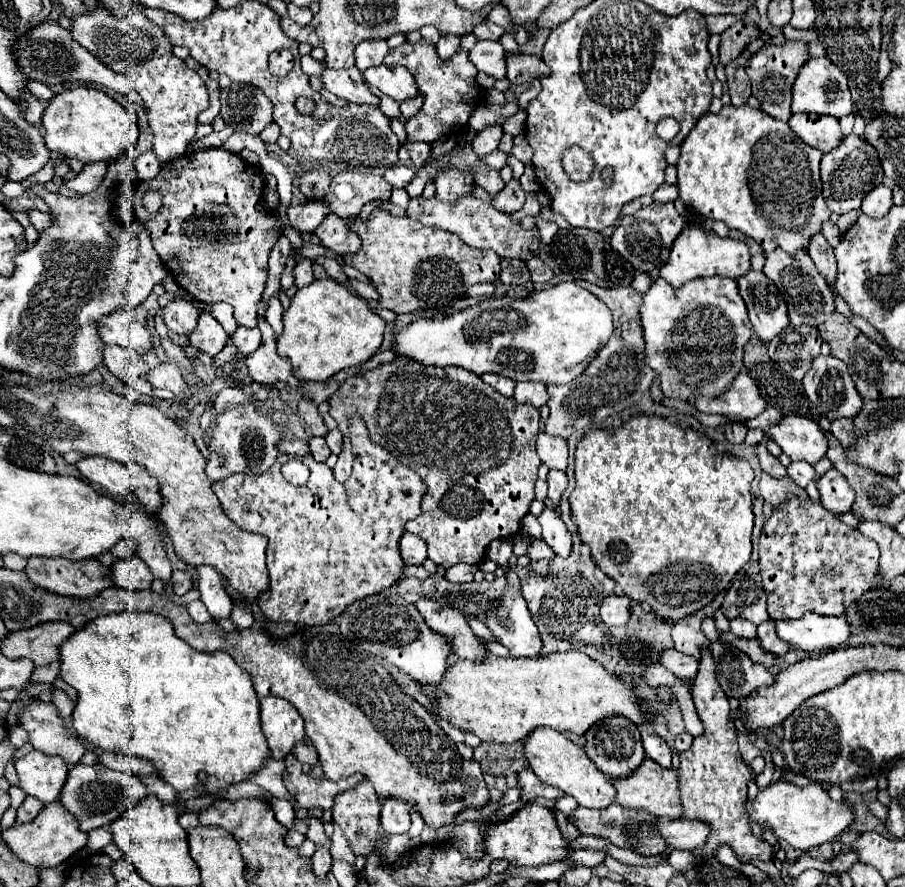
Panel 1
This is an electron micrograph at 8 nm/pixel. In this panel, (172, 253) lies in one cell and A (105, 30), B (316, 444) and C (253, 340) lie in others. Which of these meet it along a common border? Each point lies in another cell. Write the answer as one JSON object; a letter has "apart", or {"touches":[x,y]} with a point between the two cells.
{"A":{"touches":[175,158]},"B":"apart","C":{"touches":[248,326]}}

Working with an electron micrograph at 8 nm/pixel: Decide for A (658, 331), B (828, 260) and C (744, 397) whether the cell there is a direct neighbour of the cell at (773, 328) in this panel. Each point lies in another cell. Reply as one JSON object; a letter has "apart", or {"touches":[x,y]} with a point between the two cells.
{"A":{"touches":[745,306]},"B":"apart","C":"apart"}

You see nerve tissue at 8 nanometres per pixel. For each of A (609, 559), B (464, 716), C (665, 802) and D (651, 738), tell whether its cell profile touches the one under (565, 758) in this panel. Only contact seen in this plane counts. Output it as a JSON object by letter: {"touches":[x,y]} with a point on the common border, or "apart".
{"A":"apart","B":{"touches":[543,727]},"C":{"touches":[614,788]},"D":"apart"}

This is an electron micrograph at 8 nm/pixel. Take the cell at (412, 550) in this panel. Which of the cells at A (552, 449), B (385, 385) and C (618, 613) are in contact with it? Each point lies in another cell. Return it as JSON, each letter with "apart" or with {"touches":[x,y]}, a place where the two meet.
{"A":"apart","B":{"touches":[422,538]},"C":"apart"}

